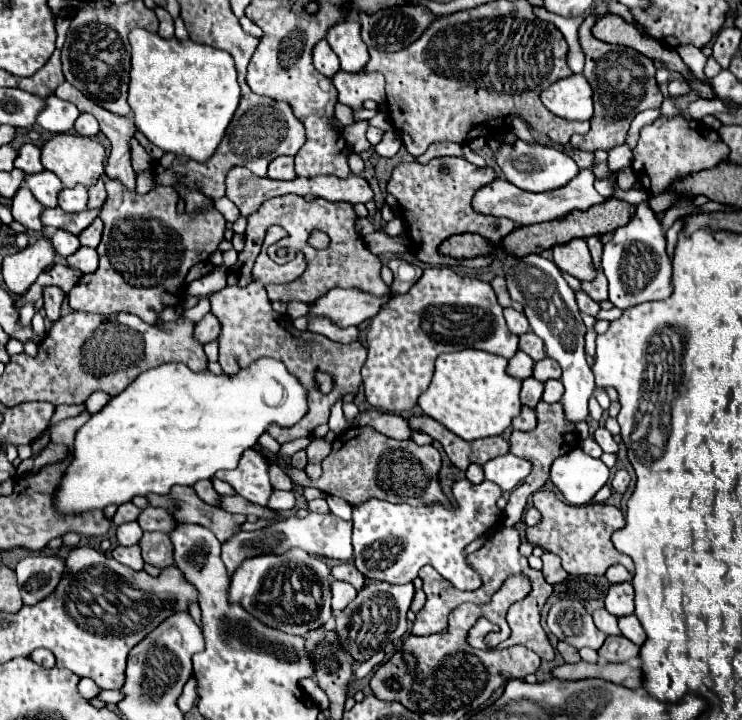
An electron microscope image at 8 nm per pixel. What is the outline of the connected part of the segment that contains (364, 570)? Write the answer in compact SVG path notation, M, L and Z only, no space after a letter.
M459 480L453 484L453 496L453 510L447 510L441 504L413 508L409 504L391 504L379 498L369 498L363 504L353 506L355 568L371 580L407 584L417 578L421 566L431 564L459 590L479 588L481 578L465 564L463 548L501 520L501 512L495 506L501 498L501 488L489 480L483 480L481 484Z

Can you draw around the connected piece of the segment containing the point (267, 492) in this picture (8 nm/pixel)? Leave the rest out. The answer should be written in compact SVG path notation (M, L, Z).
M245 450L235 470L221 470L215 478L229 482L239 496L261 506L267 506L273 490L267 476L267 460L255 450Z

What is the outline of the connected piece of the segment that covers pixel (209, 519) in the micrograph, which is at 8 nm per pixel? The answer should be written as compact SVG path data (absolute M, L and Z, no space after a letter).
M177 486L173 488L173 492L165 496L153 494L147 496L147 500L151 506L167 508L177 522L193 522L193 524L207 526L209 530L215 532L215 536L221 542L233 536L233 532L237 532L237 526L246 520L241 514L231 514L223 508L205 504L203 500L197 498L197 492L191 486Z

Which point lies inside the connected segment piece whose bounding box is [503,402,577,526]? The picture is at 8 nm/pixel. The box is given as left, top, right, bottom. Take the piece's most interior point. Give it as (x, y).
(554, 436)

